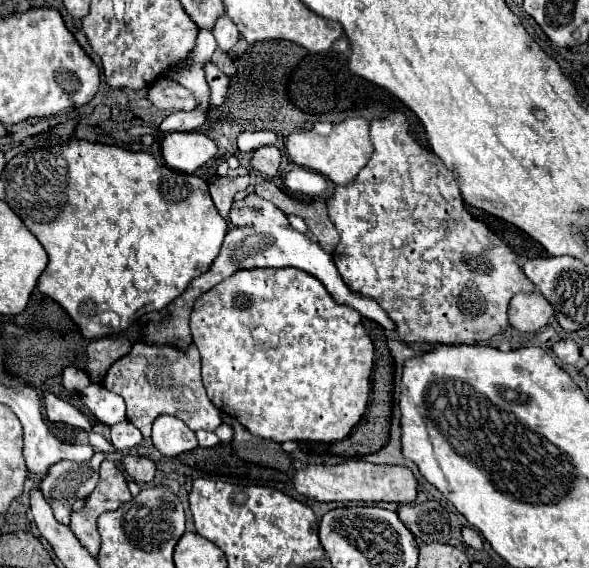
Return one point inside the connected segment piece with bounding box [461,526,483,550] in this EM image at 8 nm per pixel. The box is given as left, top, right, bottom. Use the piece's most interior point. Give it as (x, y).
(470, 536)

